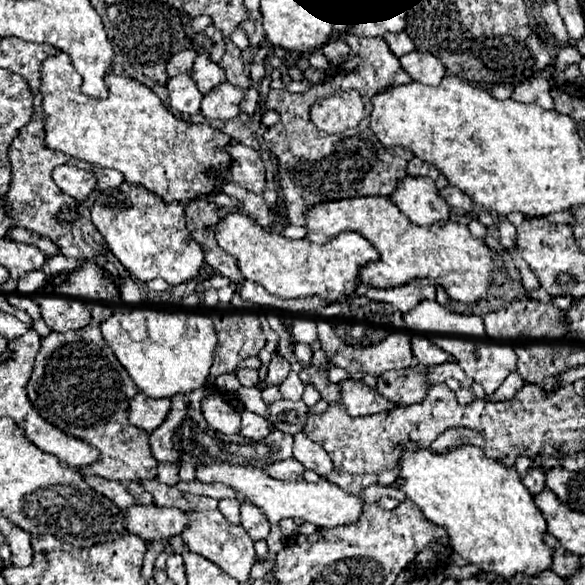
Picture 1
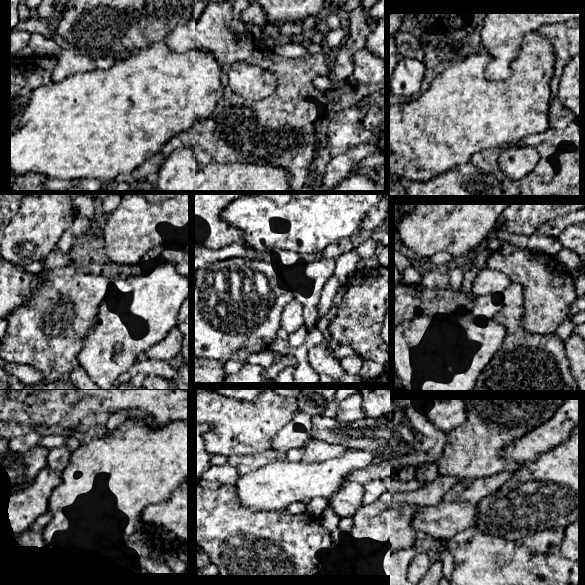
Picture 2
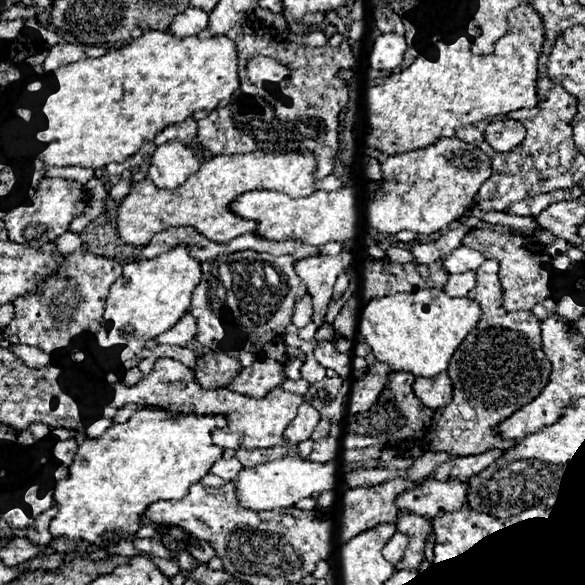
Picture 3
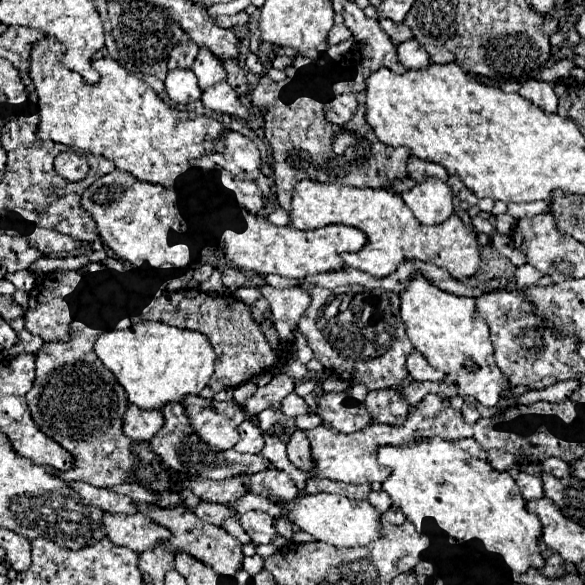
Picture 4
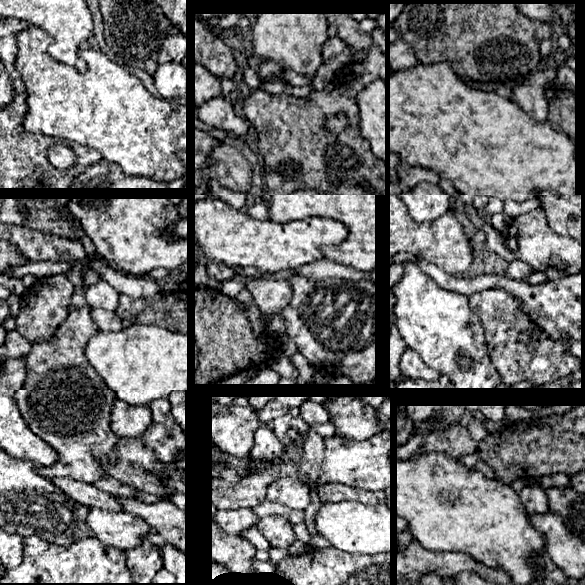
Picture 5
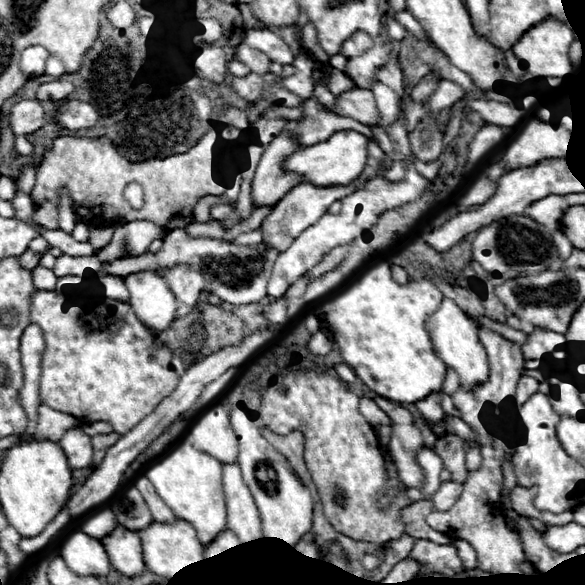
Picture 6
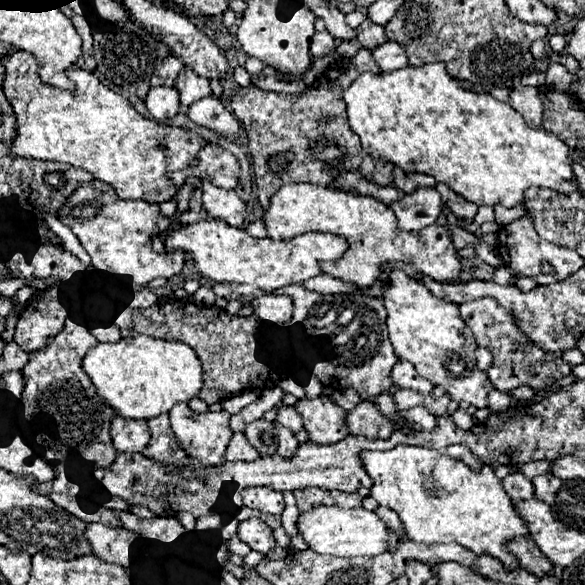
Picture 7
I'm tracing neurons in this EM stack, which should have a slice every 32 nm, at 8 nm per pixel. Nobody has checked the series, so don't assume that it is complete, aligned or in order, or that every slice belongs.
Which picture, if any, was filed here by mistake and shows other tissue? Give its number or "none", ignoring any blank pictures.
6

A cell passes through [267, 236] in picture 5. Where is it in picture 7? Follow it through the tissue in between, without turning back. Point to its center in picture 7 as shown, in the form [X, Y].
[226, 255]

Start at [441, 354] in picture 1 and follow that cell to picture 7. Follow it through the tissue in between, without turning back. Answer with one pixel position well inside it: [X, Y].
[403, 375]

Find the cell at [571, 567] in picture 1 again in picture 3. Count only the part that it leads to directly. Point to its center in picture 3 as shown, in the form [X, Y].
[38, 534]

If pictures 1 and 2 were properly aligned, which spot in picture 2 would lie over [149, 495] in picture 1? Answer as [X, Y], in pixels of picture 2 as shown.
[444, 493]

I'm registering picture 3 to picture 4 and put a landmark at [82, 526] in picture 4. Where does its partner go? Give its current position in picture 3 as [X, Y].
[496, 493]

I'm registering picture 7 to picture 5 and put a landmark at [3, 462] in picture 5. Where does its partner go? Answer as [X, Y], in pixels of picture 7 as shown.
[6, 482]

